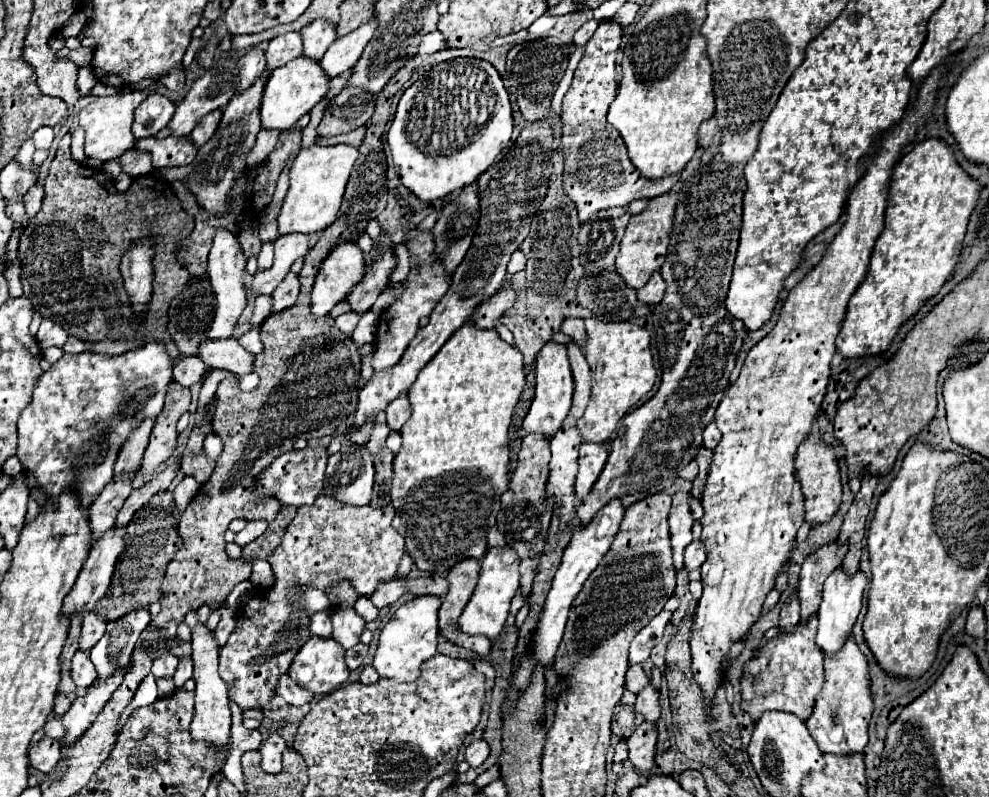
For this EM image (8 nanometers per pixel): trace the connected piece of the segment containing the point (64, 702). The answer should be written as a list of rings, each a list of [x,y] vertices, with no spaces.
[[[57,694],[57,698],[55,698],[55,708],[53,708],[53,716],[55,716],[55,718],[61,718],[61,716],[69,710],[69,704],[71,704],[71,700],[69,700],[65,694]]]

